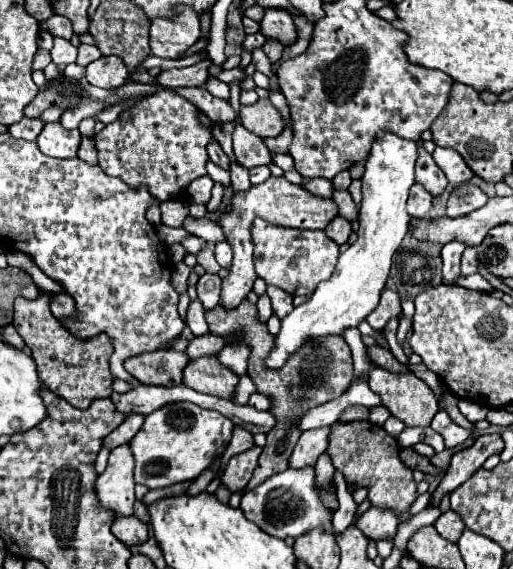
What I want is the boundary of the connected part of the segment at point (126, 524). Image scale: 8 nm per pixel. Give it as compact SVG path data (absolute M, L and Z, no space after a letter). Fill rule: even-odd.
M127 516L127 518L115 518L115 522L111 526L111 532L125 546L133 546L133 544L143 544L147 540L149 528L139 518Z

